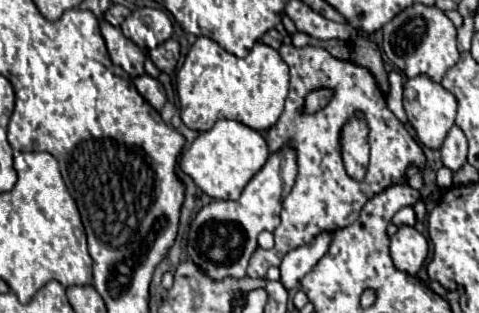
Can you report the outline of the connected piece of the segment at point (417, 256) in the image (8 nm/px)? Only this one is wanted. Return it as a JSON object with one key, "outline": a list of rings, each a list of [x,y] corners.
{"outline":[[[401,226],[397,234],[391,236],[391,260],[397,270],[415,276],[425,264],[427,254],[429,254],[427,240],[415,228]]]}

